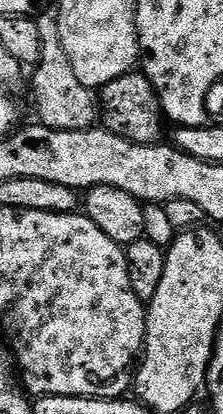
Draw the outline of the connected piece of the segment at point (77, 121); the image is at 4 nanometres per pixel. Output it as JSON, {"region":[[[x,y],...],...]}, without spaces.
{"region":[[[39,16],[40,32],[44,42],[44,56],[35,64],[32,75],[32,91],[36,94],[36,111],[40,114],[39,122],[50,129],[90,129],[101,122],[100,100],[97,92],[91,87],[82,85],[74,73],[74,65],[70,65],[70,57],[66,57],[66,49],[60,43],[60,34],[56,28],[56,19],[53,16]]]}

